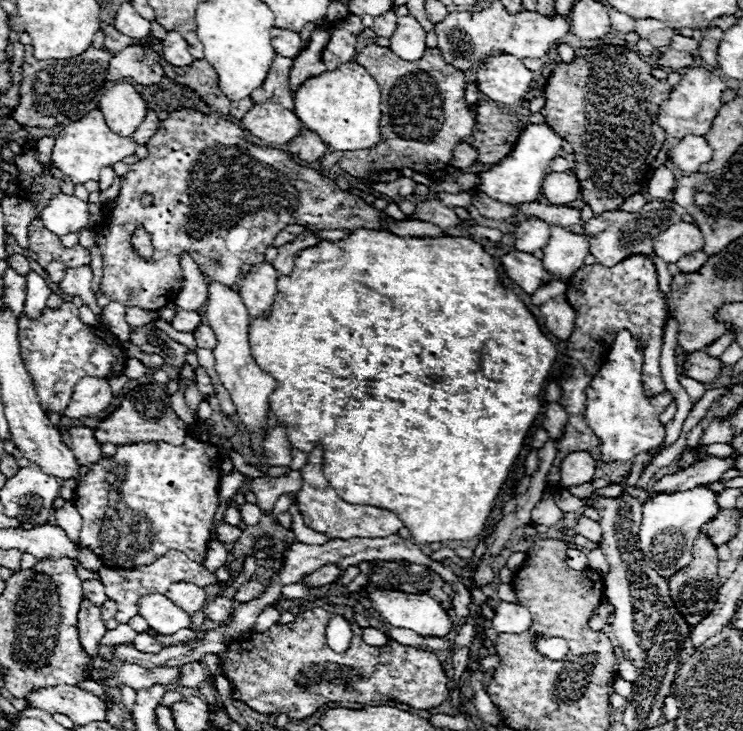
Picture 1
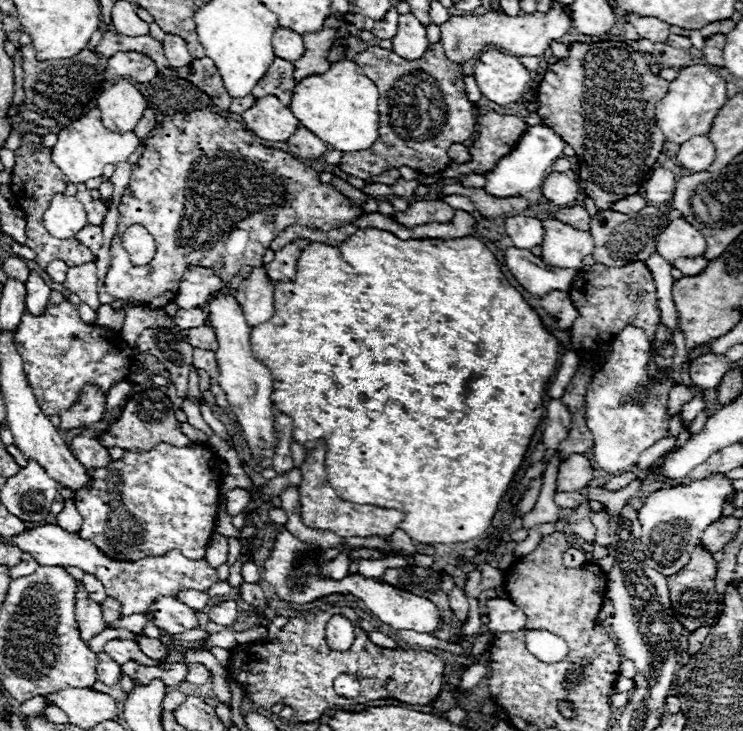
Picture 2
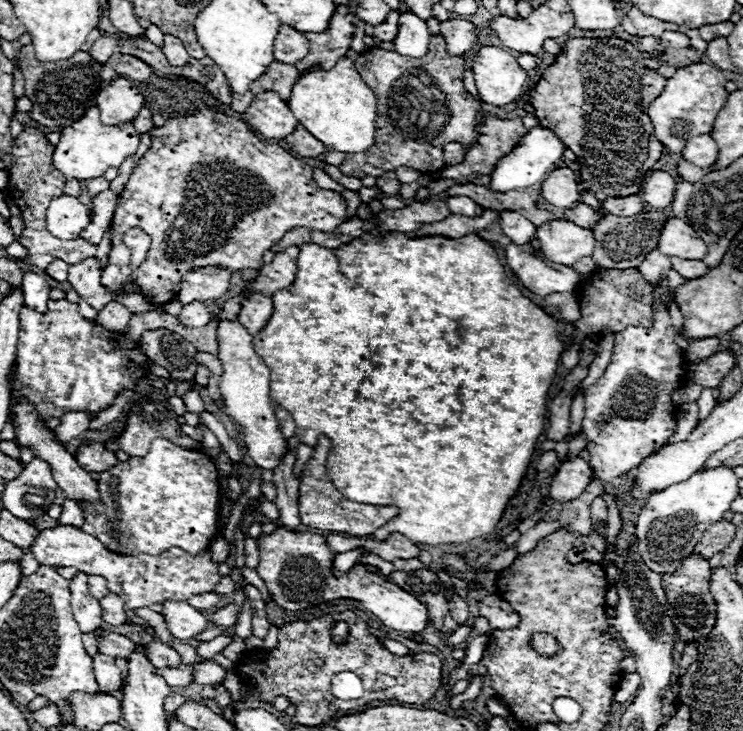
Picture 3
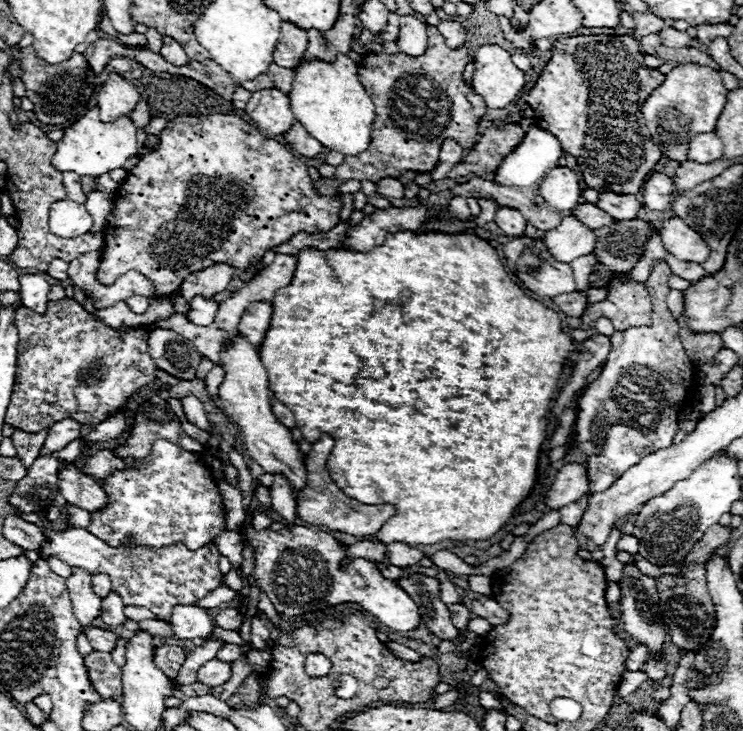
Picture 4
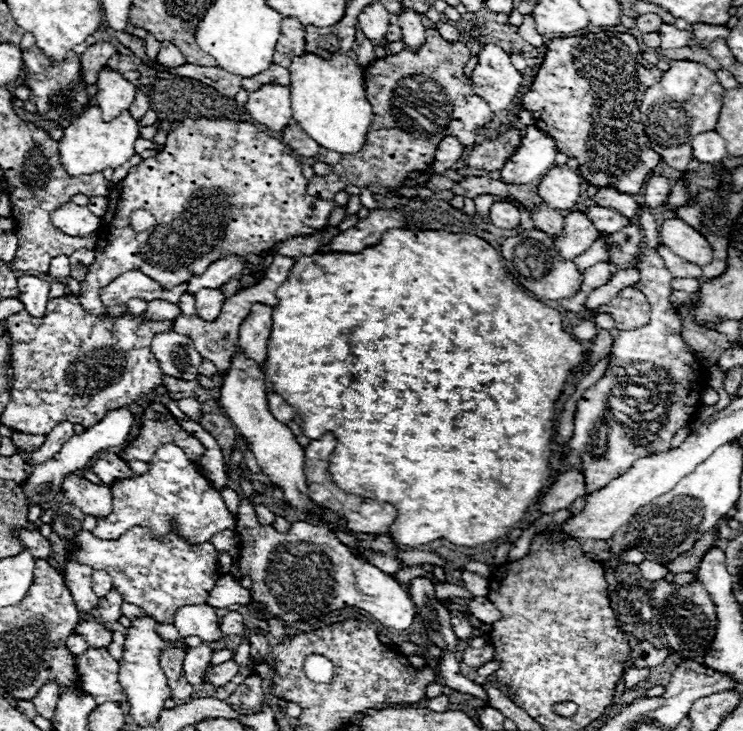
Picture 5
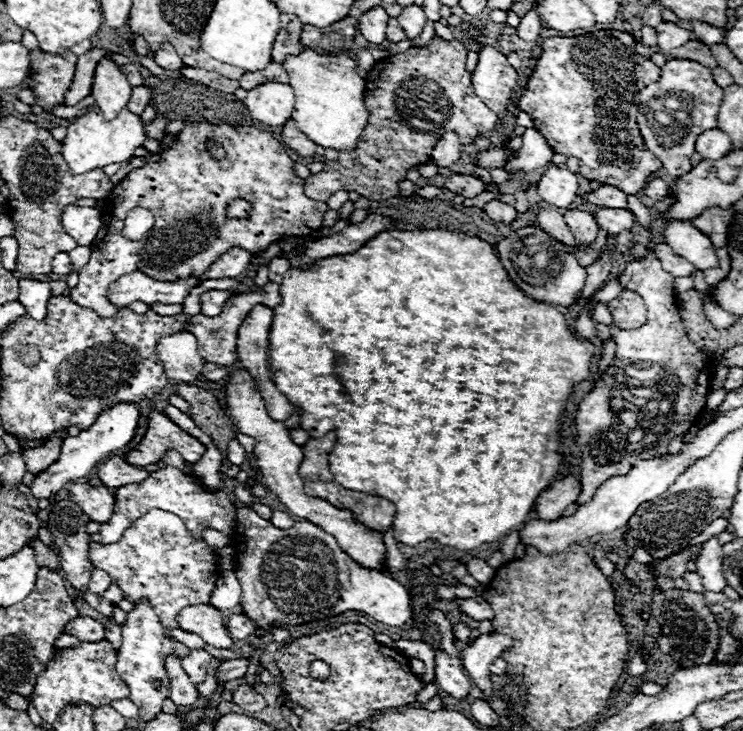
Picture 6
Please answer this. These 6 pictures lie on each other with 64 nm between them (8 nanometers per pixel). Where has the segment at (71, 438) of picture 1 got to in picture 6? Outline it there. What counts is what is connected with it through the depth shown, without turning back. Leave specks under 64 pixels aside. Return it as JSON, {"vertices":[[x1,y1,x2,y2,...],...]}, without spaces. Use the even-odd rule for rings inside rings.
{"vertices":[[110,456,106,462,102,462,96,470,96,474,100,476,102,484,106,488,118,488,118,486,124,486,124,484,132,484,132,482,140,482,144,480,146,476,150,476,150,472,146,470,140,470,132,464,128,464,122,456]]}

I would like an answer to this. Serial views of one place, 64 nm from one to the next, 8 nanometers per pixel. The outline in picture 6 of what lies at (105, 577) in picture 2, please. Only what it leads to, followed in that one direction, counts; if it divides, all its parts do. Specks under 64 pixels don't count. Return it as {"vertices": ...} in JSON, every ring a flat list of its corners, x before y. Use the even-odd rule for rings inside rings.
{"vertices":[[150,510,124,530,122,540,114,544,90,540,88,544,94,568,110,572,110,578,120,586,126,600,148,600,166,628,178,628,176,616,182,608,210,602,214,582,218,580,216,552,204,540,194,540,176,514]]}

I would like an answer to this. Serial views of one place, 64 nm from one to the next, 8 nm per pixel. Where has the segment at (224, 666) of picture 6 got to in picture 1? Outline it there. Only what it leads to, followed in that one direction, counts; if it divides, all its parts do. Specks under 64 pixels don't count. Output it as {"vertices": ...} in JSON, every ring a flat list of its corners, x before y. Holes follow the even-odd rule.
{"vertices":[[194,662,194,664,184,664,180,668,180,678,178,684,186,686,186,688,196,688,206,680,206,668,202,662]]}

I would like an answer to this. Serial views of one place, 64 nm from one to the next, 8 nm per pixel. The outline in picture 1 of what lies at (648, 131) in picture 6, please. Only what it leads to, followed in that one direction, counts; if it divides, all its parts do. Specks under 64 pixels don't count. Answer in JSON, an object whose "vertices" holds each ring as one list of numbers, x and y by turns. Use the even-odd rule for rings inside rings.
{"vertices":[[688,68,682,74,682,80,678,86,672,88,670,98,660,104,660,112,658,112,658,124,674,138,684,138,684,136,704,136,710,126,712,120,716,118,722,102,722,92,726,90,726,84,712,72,704,70,704,68]]}

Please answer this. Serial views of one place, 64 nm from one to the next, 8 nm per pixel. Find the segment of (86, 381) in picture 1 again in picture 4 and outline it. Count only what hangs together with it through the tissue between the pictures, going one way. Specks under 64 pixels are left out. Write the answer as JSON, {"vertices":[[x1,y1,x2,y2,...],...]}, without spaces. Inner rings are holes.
{"vertices":[[60,420,58,424,54,424,50,430,48,430,48,436,46,436,46,442,40,450,40,456,48,456,56,450,62,450,66,444,70,444,72,440,80,438,80,428,82,424,76,422,76,420]]}

